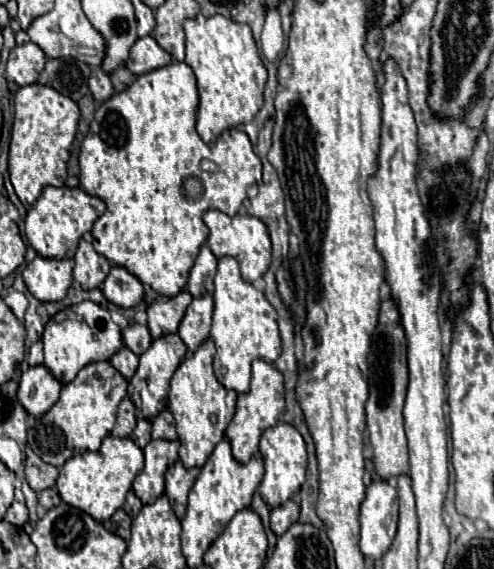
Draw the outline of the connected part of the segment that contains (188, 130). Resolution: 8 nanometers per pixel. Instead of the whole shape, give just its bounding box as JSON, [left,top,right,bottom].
[78,62,262,296]

